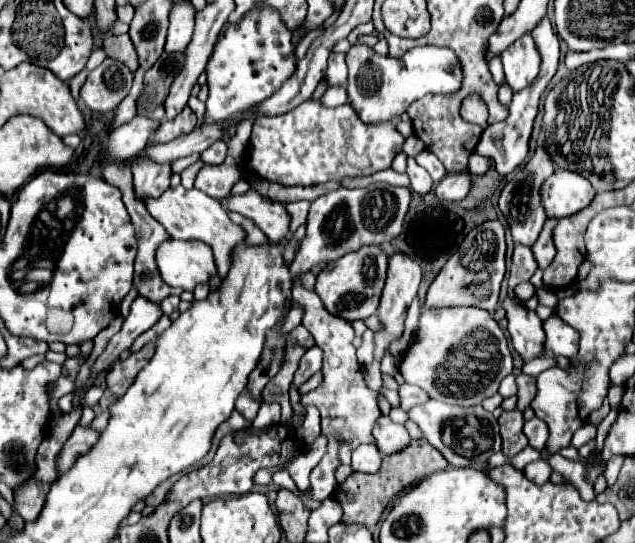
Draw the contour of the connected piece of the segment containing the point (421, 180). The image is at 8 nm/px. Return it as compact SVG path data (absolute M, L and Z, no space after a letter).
M408 158L408 170L406 170L408 178L410 178L410 186L414 192L418 194L428 194L432 190L432 178L428 176L428 172L418 166L412 158Z

